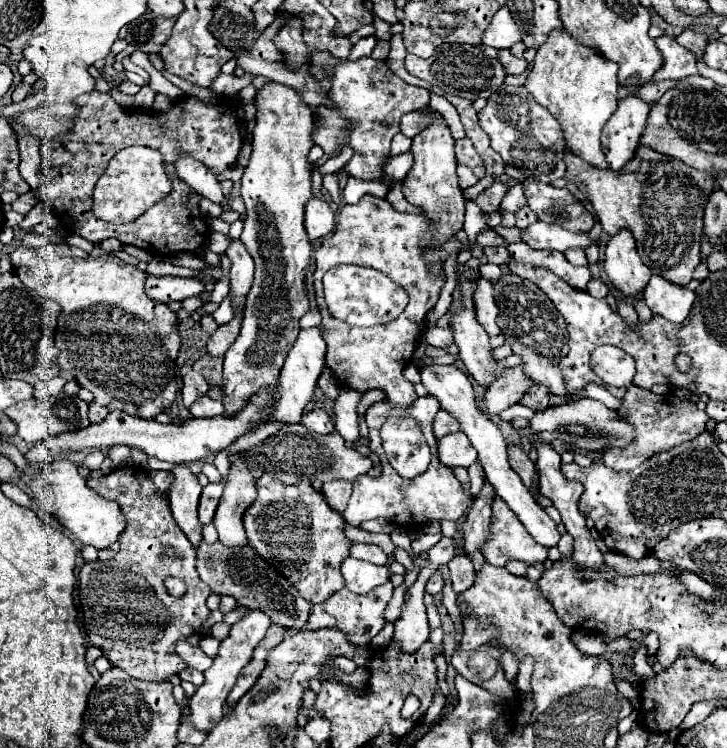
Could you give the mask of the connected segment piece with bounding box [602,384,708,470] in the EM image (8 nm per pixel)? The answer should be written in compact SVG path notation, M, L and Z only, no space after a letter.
M634 384L628 386L624 404L618 412L620 416L628 416L628 420L632 420L632 426L636 428L636 444L628 444L630 448L624 448L624 452L620 452L620 448L608 448L608 452L604 452L602 460L612 470L634 470L654 454L670 450L676 444L694 440L706 430L708 422L708 414L704 410L698 410L696 404L692 404L690 400L678 396L656 396L650 390L636 388Z

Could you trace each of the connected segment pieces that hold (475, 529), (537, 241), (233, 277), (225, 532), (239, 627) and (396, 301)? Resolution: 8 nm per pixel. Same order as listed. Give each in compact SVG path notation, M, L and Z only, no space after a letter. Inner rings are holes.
M484 480L482 490L478 492L478 496L474 498L466 522L462 524L462 536L466 542L466 552L472 556L472 562L476 568L480 568L480 564L484 564L484 556L480 556L480 544L484 544L484 540L488 540L488 526L490 526L490 516L492 516L492 500L496 496L494 486Z
M534 222L532 226L520 230L522 242L526 242L534 250L542 248L554 248L560 252L566 252L568 248L588 248L594 244L588 234L572 234L558 224L546 224L546 222Z
M232 240L232 244L226 250L226 256L230 258L230 298L232 298L232 308L234 314L244 310L246 304L246 294L252 286L252 276L254 276L254 260L246 252L244 244L240 240Z
M230 454L230 470L226 476L224 494L214 514L214 526L224 546L246 546L248 538L244 532L242 516L248 506L256 500L256 480L244 464L242 454Z
M248 610L248 612L244 614L244 618L238 620L238 622L232 626L228 638L220 642L218 656L214 658L212 666L204 672L204 676L206 676L204 684L194 692L194 696L192 696L190 702L188 702L188 704L190 704L190 716L184 720L184 724L194 724L196 728L208 732L208 730L212 730L212 728L220 722L220 718L224 716L222 706L224 706L224 702L226 702L230 690L234 688L240 670L250 662L256 644L264 638L264 634L266 634L266 630L268 630L270 624L272 624L272 622L268 620L268 616L264 616L264 612Z
M340 264L330 268L324 274L324 294L332 316L354 326L376 326L392 322L402 314L409 302L406 291L386 274L356 264Z

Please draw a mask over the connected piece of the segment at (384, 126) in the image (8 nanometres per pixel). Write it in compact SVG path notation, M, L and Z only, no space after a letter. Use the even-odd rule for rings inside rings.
M326 52L312 54L312 74L324 80L324 70L332 68L332 88L328 98L334 102L334 108L318 106L318 120L314 128L314 142L324 150L324 156L330 158L334 152L340 152L344 146L344 132L350 122L356 122L356 128L350 132L350 144L354 148L352 160L344 166L344 170L362 180L384 180L384 164L390 158L390 142L394 134L400 132L400 116L420 110L430 102L430 92L418 86L406 84L398 78L384 60L374 60L370 56L360 58L356 62L346 60L340 62Z

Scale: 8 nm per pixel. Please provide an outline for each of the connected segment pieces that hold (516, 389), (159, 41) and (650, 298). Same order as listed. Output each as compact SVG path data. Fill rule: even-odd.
M508 368L500 378L496 378L488 392L484 394L482 408L490 414L500 414L512 404L518 404L520 398L534 386L524 368ZM520 370L520 372L518 372Z
M146 12L128 26L126 42L146 54L158 54L166 40L172 36L174 22L176 18L162 18L152 16L152 12Z
M652 276L642 298L656 316L680 324L690 314L696 296L688 288L676 288L676 284L668 284L668 280L660 280L660 276Z

